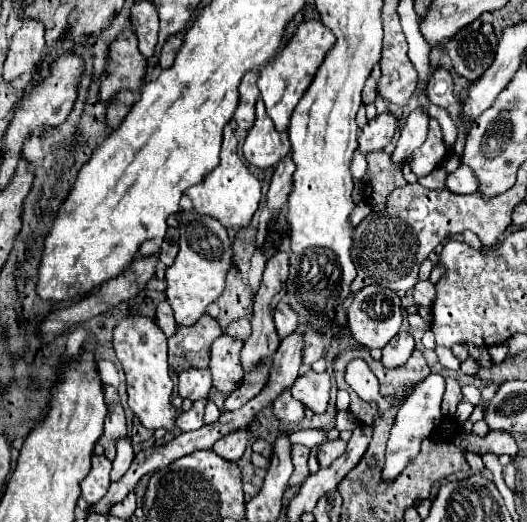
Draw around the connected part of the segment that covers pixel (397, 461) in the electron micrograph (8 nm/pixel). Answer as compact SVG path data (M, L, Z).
M429 374L405 398L405 402L401 404L399 414L395 418L395 424L391 428L391 436L389 436L389 444L387 444L387 458L385 458L387 462L385 462L385 468L383 468L385 478L395 478L397 472L401 472L411 462L415 452L419 452L421 440L425 436L433 434L433 430L441 422L441 398L443 398L443 392L445 392L443 376L441 374Z

